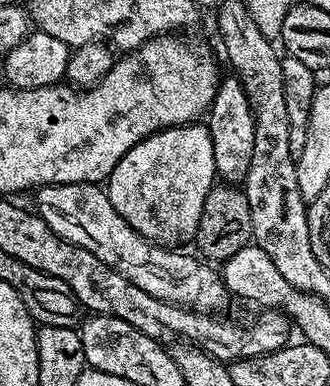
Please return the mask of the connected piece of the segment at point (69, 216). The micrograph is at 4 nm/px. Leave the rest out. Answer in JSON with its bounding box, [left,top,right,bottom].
[34,184,230,313]

